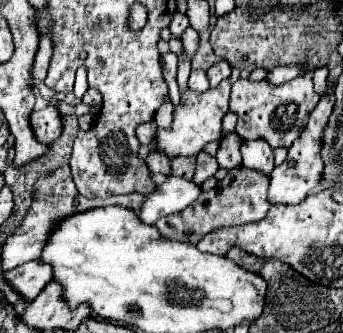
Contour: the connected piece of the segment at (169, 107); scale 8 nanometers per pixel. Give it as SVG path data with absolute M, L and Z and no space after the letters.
M167 98L167 102L163 102L161 106L159 106L159 112L155 114L155 122L157 124L163 124L165 128L171 124L171 114L173 114L173 104L171 104L171 100Z

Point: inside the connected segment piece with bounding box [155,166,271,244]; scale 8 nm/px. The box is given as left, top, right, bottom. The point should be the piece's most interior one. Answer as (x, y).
(241, 197)

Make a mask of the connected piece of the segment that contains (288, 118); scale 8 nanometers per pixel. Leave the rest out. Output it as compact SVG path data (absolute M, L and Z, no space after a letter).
M313 72L309 76L285 82L277 88L271 88L265 80L251 82L247 78L239 78L231 88L229 112L237 114L235 132L241 136L241 140L263 138L265 142L269 142L271 148L289 148L295 142L295 138L303 132L311 110L319 102L319 96L313 90L311 76Z

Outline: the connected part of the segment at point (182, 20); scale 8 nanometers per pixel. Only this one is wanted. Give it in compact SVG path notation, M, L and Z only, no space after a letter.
M175 10L175 14L173 14L173 20L171 20L171 24L169 24L169 30L171 30L171 34L175 34L175 36L181 36L183 34L183 30L189 26L189 20L187 20L187 16L183 14L183 12L179 12L179 10Z

